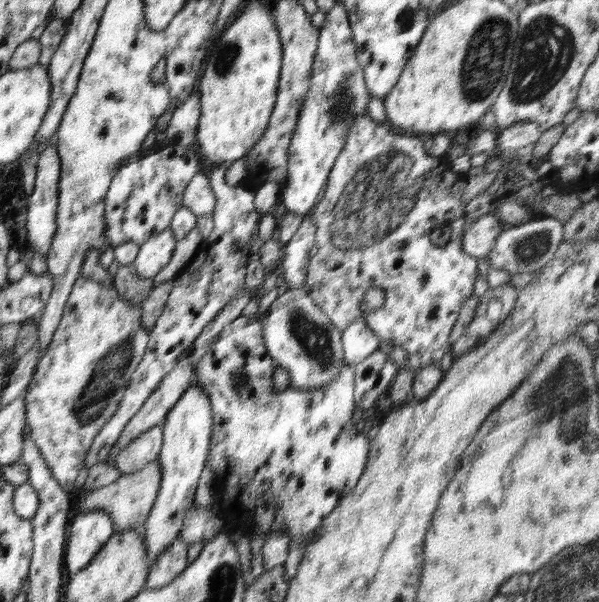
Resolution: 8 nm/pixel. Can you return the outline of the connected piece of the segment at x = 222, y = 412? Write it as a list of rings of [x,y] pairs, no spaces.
[[[241,315],[219,332],[195,368],[195,384],[208,394],[214,418],[207,467],[225,478],[233,464],[233,478],[245,482],[245,490],[237,496],[241,498],[237,509],[245,508],[249,526],[245,534],[251,538],[263,534],[267,538],[275,531],[288,534],[290,538],[301,536],[306,548],[314,541],[323,519],[356,488],[367,466],[370,440],[367,435],[357,434],[351,419],[356,407],[354,365],[344,363],[333,382],[315,390],[279,392],[272,381],[275,364],[265,345],[258,315]]]

